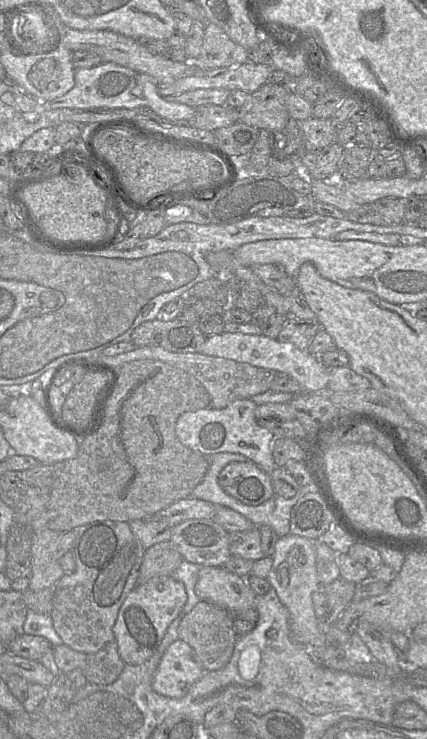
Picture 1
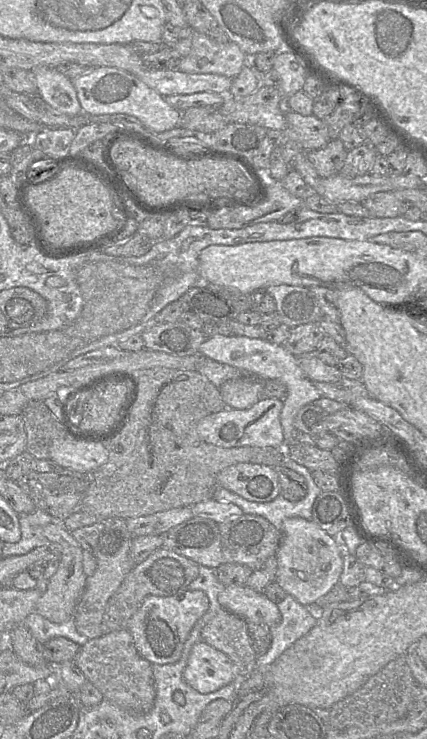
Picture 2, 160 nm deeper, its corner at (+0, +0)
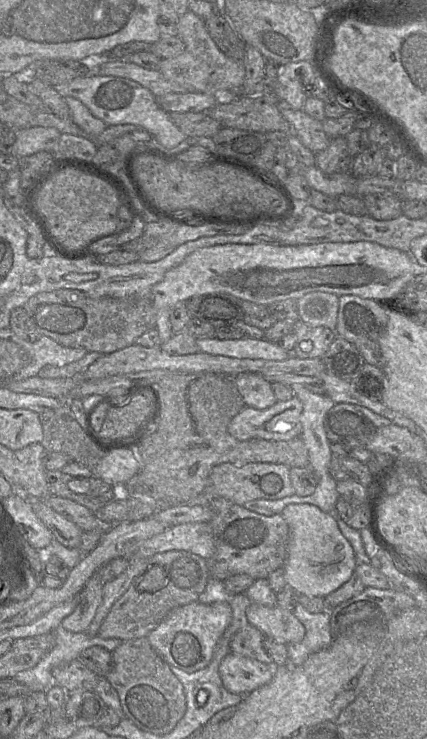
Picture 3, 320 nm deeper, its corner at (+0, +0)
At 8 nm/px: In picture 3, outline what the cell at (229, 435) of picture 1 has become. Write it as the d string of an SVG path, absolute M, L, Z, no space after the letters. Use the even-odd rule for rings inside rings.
M296 396L259 410L245 406L229 423L228 432L240 441L287 441L300 437L303 404Z

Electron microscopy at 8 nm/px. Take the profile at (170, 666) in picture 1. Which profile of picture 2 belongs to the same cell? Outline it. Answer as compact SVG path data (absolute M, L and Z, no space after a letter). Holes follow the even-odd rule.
M198 641L190 649L183 678L193 689L207 694L239 681L239 674L238 667L224 652Z

